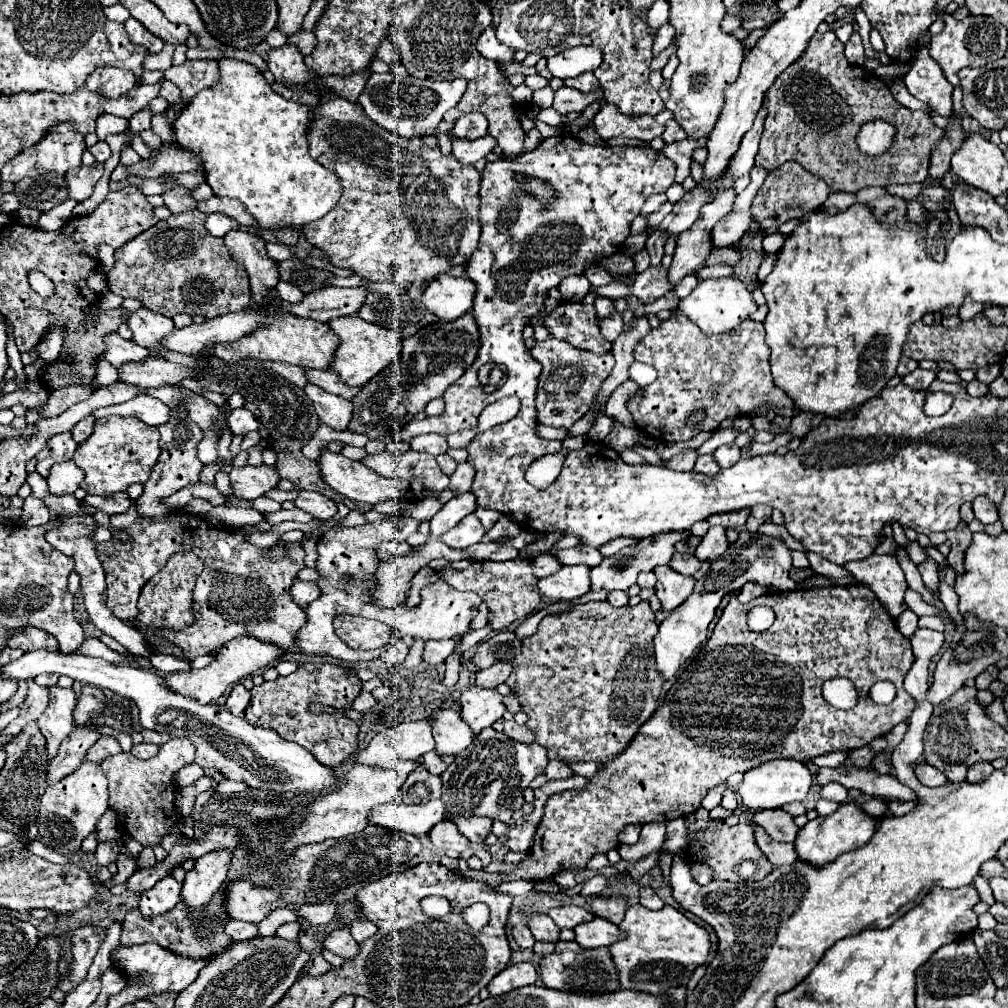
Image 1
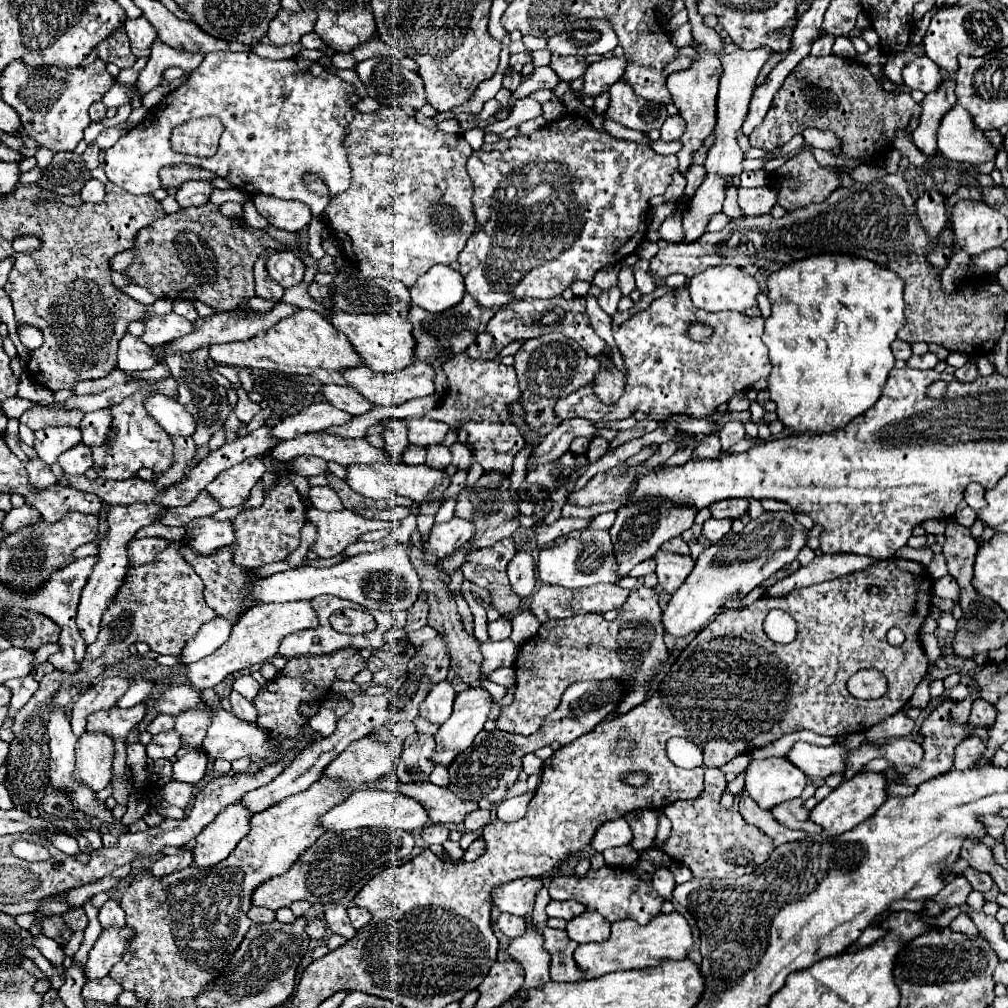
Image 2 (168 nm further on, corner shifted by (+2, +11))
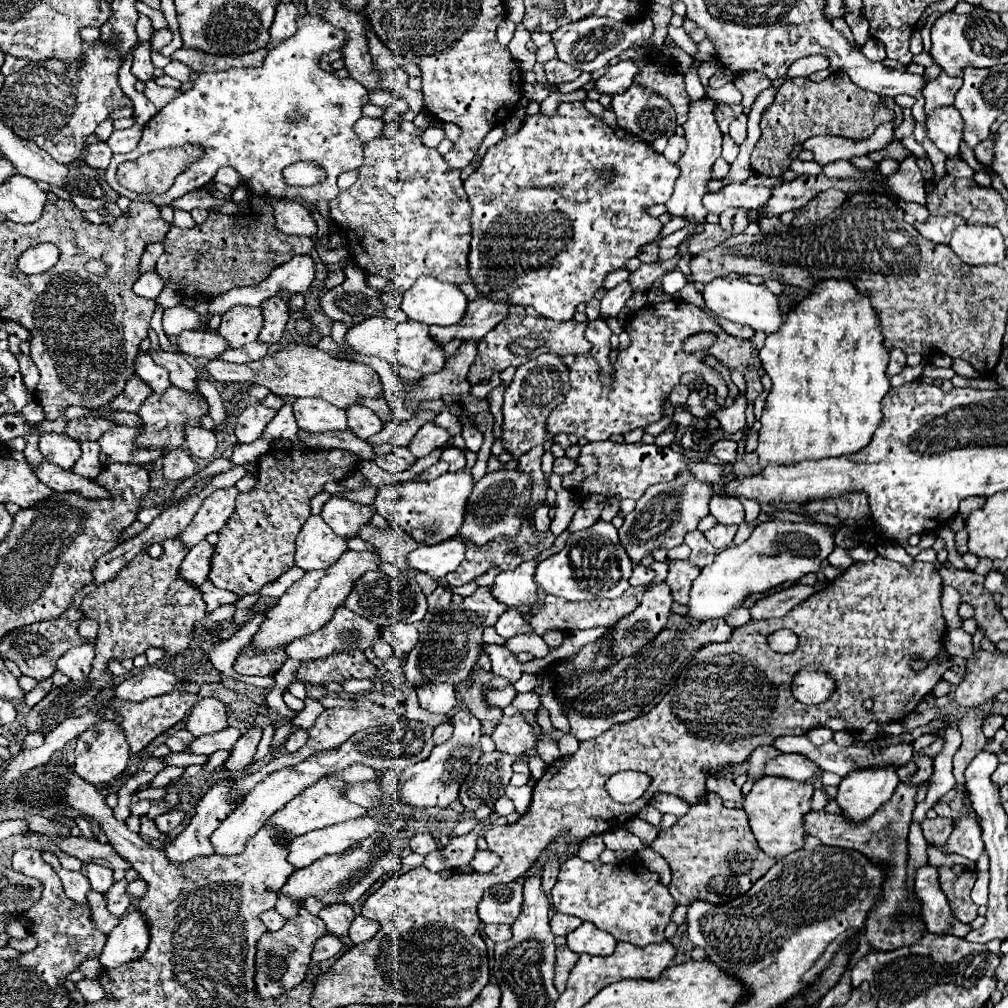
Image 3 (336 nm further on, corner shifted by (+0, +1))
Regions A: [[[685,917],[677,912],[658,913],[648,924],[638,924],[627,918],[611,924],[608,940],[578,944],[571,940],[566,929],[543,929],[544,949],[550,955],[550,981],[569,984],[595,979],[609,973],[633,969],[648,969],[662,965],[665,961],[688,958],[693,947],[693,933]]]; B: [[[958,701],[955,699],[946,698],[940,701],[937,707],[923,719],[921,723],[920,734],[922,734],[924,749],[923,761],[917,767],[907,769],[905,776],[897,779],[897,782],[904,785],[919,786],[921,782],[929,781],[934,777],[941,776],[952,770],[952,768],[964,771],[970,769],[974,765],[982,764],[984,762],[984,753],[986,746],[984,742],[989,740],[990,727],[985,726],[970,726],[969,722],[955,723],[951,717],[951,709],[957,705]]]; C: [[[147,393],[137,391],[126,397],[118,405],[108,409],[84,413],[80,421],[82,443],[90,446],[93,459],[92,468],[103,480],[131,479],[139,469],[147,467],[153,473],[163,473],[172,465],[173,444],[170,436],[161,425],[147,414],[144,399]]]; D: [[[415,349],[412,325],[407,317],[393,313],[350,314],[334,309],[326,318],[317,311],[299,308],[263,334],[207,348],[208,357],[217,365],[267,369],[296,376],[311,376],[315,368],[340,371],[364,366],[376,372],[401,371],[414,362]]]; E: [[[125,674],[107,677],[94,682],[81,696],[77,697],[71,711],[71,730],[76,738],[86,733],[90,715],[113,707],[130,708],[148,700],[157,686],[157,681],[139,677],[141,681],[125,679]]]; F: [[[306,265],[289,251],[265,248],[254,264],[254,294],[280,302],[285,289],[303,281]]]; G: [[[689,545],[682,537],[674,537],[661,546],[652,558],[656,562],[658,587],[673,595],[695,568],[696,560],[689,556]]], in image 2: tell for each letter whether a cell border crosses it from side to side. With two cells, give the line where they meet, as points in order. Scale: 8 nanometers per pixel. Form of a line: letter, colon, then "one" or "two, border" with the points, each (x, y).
A: two, border (578, 944), (573, 951), (573, 960), (584, 970), (584, 979)
B: two, border (983, 742), (975, 734), (966, 737), (954, 749), (954, 767)
C: two, border (110, 408), (111, 425), (104, 443), (90, 446)
D: two, border (329, 318), (332, 326), (344, 335), (359, 357), (361, 365)
E: two, border (131, 681), (115, 702), (116, 705)
F: two, border (278, 251), (266, 261), (265, 267), (267, 272), (284, 289)
G: two, border (661, 550), (675, 552), (688, 555)

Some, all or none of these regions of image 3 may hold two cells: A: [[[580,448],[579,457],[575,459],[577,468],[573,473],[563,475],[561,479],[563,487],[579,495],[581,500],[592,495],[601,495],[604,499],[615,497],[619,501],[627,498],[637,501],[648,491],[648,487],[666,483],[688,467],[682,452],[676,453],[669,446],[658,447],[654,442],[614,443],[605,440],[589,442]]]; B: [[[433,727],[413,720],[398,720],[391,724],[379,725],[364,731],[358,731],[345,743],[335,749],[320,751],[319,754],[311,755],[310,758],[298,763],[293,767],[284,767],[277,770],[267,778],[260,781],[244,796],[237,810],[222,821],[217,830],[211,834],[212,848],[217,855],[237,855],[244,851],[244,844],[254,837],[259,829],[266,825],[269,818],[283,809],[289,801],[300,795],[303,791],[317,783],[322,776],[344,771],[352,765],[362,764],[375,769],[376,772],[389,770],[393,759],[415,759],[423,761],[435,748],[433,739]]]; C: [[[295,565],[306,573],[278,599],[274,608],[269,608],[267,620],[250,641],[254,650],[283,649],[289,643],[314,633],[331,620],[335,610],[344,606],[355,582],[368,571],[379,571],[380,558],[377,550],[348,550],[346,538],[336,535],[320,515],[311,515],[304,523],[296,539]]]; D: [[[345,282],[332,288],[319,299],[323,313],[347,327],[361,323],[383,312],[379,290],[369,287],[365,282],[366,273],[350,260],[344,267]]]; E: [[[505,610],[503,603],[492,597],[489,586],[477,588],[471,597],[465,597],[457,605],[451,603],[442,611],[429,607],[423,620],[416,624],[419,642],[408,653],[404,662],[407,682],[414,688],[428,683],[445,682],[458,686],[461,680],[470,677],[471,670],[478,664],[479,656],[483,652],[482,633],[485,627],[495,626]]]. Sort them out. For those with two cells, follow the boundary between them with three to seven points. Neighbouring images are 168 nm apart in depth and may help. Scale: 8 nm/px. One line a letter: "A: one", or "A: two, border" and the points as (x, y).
A: one
B: one
C: two, border (348, 550), (327, 568), (305, 571)
D: one
E: one

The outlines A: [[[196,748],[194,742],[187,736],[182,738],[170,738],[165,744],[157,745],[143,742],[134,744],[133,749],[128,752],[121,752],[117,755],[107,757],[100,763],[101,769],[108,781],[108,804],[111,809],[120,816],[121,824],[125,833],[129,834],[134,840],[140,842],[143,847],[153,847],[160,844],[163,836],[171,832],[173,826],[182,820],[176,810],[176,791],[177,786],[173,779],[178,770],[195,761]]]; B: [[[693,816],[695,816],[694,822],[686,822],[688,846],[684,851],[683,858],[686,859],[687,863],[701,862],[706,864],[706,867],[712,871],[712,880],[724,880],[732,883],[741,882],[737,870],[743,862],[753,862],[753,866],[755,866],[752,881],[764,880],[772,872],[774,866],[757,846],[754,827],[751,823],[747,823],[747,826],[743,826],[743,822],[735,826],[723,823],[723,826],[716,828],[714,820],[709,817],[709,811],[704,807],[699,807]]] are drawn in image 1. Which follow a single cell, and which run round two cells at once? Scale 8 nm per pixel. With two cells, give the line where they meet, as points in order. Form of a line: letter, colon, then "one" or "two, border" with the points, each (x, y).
A: two, border (160, 745), (153, 757), (139, 758), (129, 753)
B: one

